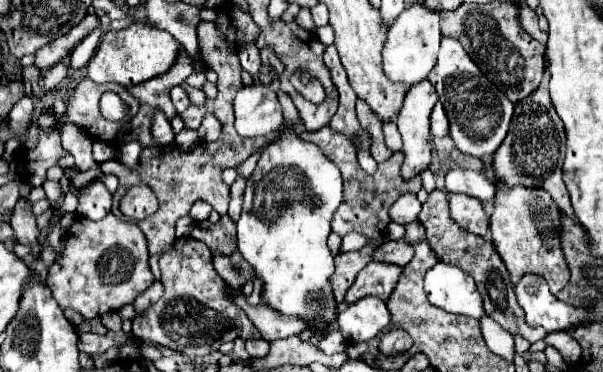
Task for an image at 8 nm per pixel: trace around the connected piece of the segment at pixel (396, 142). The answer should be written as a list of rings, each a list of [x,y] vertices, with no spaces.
[[[393,120],[383,124],[383,134],[385,134],[385,144],[387,144],[387,148],[389,148],[391,152],[399,152],[399,150],[401,150],[401,134],[399,134],[399,130],[397,130],[397,126],[395,126]]]

